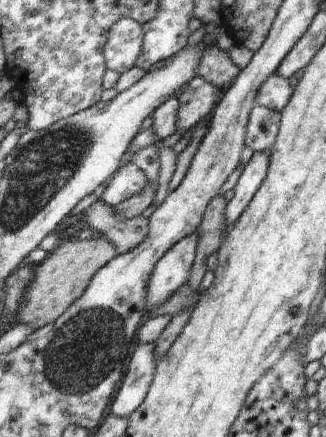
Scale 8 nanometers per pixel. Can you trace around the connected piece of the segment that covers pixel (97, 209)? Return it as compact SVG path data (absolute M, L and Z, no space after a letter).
M100 198L91 204L83 214L89 227L106 236L115 245L117 255L135 249L149 235L148 219L142 216L125 219L115 213L113 207Z

